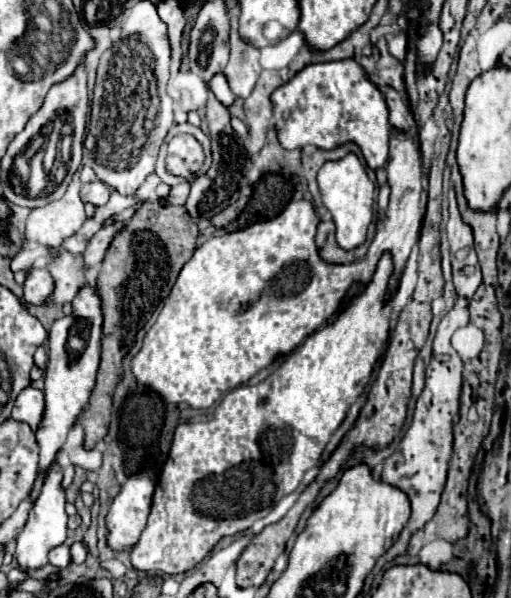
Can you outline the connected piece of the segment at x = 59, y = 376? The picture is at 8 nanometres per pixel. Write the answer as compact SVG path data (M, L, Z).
M83 287L83 289L77 293L77 297L73 299L71 305L73 305L73 313L67 315L67 317L63 317L63 319L57 319L57 321L53 323L51 331L49 331L49 363L47 363L47 367L45 367L45 423L41 423L41 431L37 431L37 441L39 441L39 447L41 447L41 459L39 459L41 473L39 473L39 479L37 479L35 487L33 487L33 491L37 491L37 487L41 487L41 475L43 475L45 467L49 467L49 463L53 463L57 451L63 447L63 443L65 443L65 439L67 439L67 431L69 431L69 427L73 425L73 421L77 419L77 415L83 411L83 407L87 405L89 393L91 393L91 389L93 389L93 385L95 385L97 367L99 367L99 353L101 353L101 323L103 323L103 317L101 317L101 305L99 305L99 299L97 299L97 291L95 291L95 287Z

